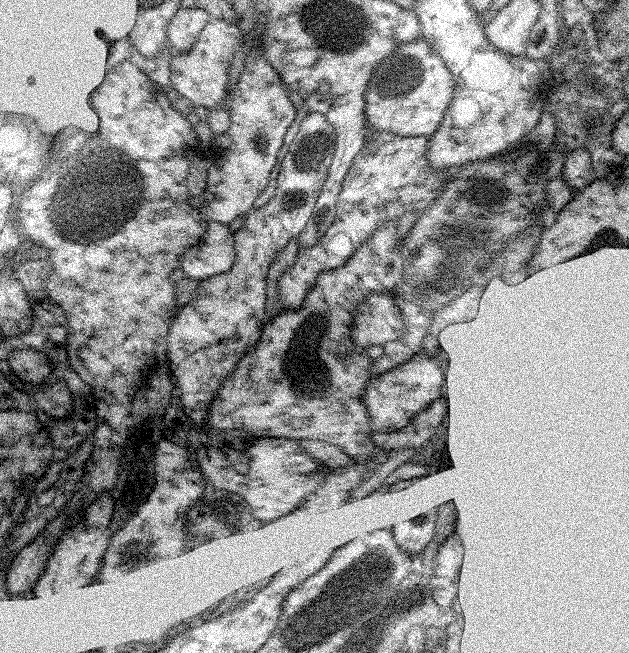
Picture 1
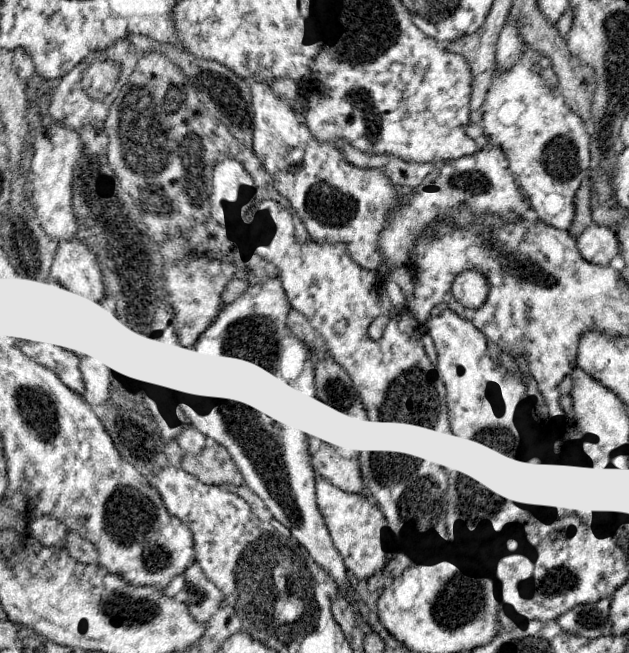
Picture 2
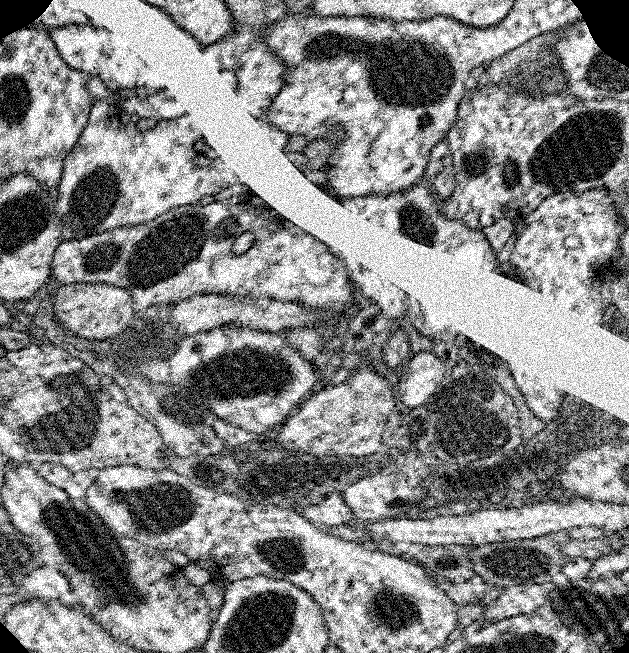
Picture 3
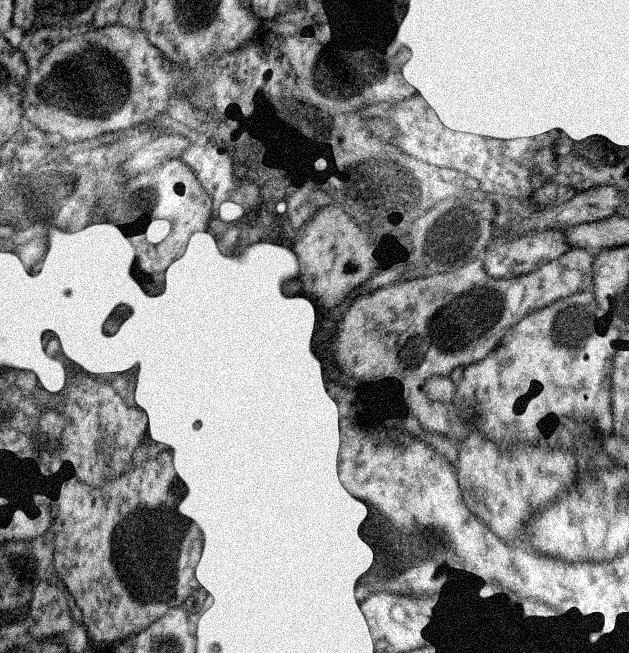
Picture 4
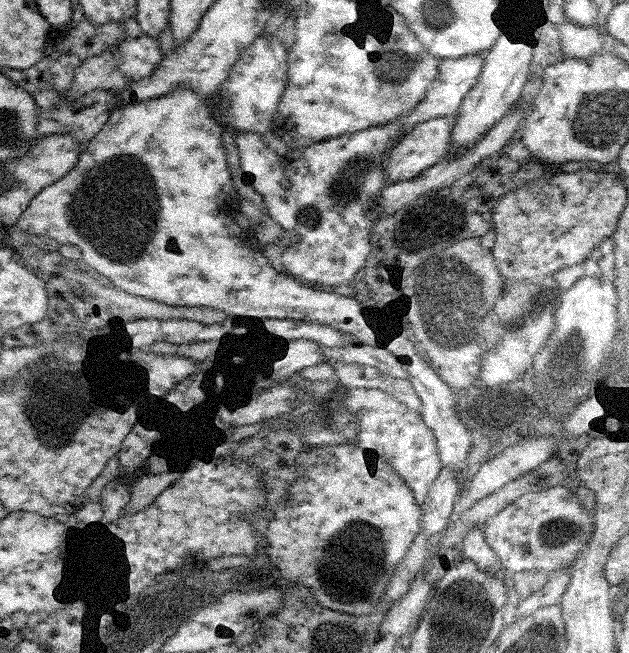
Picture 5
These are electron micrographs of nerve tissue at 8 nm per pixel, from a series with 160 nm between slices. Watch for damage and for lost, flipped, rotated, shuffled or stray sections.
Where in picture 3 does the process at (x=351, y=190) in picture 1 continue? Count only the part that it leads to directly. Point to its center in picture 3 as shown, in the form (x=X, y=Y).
(x=94, y=312)

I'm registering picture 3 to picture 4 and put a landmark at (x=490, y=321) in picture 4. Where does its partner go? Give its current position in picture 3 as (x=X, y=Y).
(x=154, y=235)

